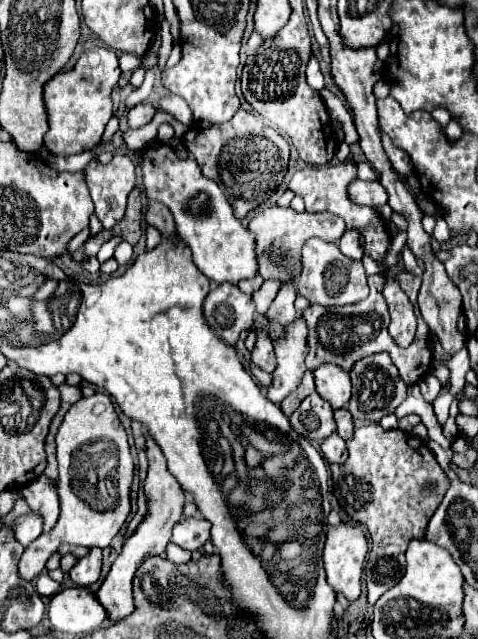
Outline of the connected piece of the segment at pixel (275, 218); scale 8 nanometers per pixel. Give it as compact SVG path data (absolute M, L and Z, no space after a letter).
M270 207L252 219L248 229L256 235L258 275L262 275L264 279L278 279L278 281L290 281L300 275L298 259L306 239L320 237L324 241L336 243L346 231L344 219L332 213L308 213L308 211L296 213L292 207Z

